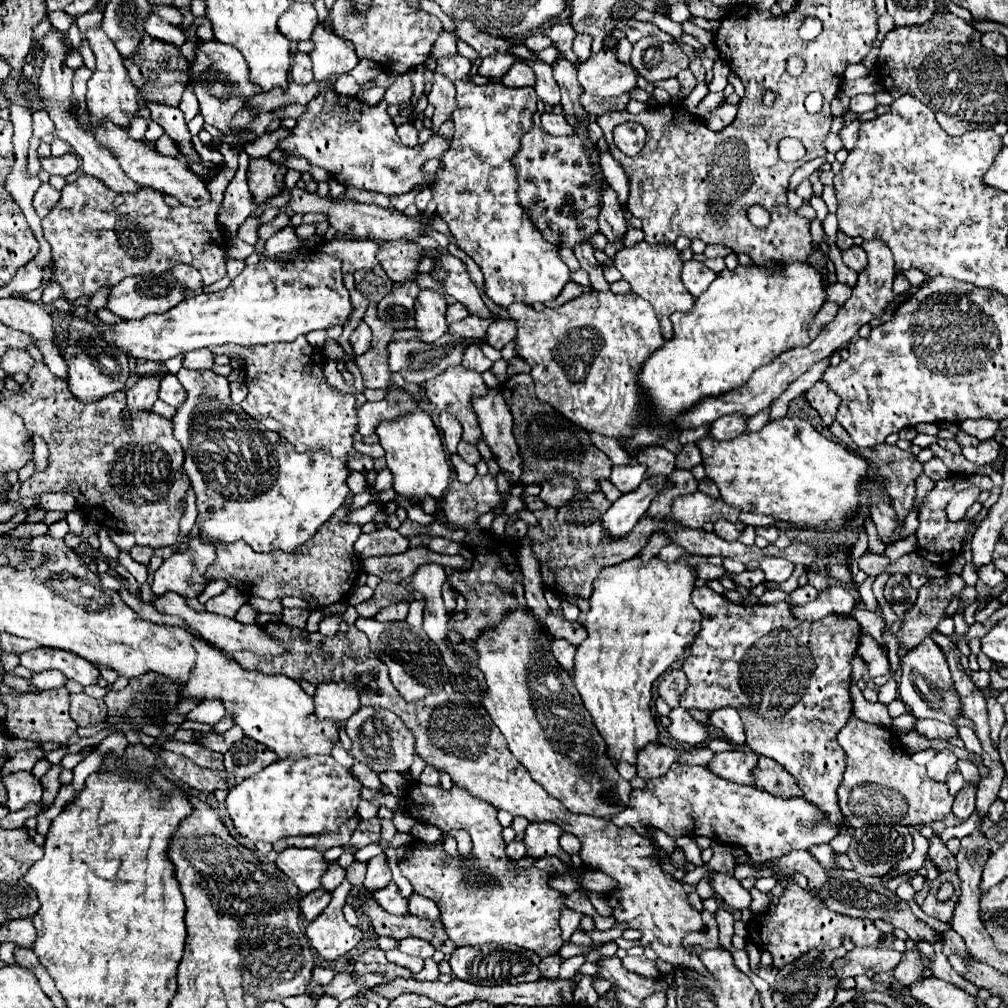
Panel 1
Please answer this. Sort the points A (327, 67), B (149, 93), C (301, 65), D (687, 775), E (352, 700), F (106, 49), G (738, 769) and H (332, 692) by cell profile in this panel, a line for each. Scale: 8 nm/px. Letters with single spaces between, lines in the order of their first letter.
A
B
C
D
E H
F
G

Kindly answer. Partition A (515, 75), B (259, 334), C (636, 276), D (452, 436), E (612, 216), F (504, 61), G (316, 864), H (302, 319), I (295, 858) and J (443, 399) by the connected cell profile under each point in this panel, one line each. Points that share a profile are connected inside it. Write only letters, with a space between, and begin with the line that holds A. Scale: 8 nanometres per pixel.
A
B H
C
D
E
F
G I
J

